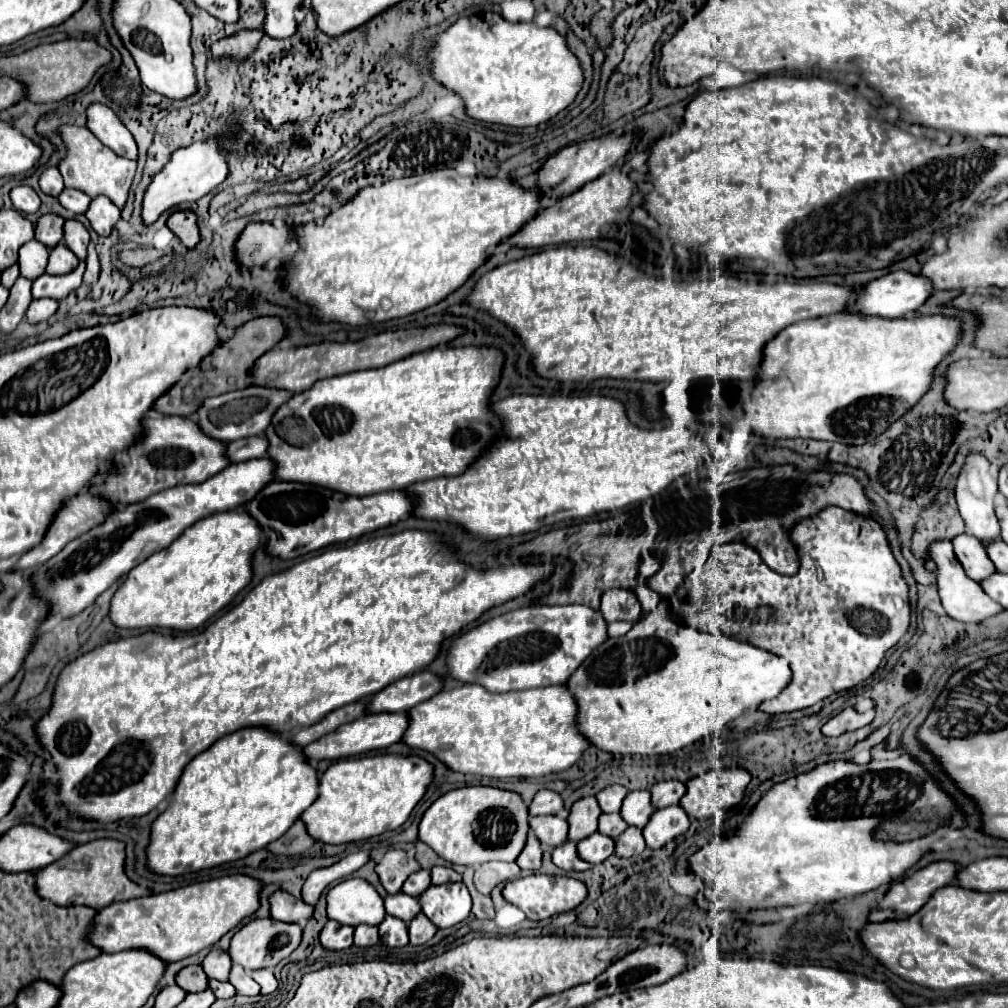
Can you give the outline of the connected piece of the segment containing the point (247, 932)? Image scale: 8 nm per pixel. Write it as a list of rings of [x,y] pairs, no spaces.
[[[253,919],[243,925],[231,939],[229,955],[233,963],[245,969],[275,969],[285,957],[289,957],[301,943],[303,929],[297,923],[283,923],[275,919]]]

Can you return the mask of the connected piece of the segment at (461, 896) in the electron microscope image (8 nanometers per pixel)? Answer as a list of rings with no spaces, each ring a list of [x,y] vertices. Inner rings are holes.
[[[463,883],[431,885],[421,897],[421,911],[439,927],[447,929],[465,921],[471,913],[471,895]]]

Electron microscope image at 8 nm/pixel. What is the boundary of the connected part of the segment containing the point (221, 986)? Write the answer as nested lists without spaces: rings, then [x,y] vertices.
[[[211,979],[211,991],[219,999],[229,999],[229,997],[237,995],[237,991],[235,991],[235,987],[231,983],[227,983],[227,981],[215,981],[215,979]]]

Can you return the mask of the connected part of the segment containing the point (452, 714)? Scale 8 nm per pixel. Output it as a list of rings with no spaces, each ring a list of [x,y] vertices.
[[[471,683],[449,691],[441,691],[429,701],[423,701],[413,709],[409,709],[411,723],[403,735],[403,741],[411,745],[414,750],[423,749],[437,755],[447,767],[459,773],[473,773],[473,775],[495,777],[495,779],[509,779],[509,777],[537,779],[573,767],[583,757],[583,753],[591,747],[591,741],[579,731],[577,715],[579,715],[579,707],[575,695],[567,685],[491,693],[483,689],[483,685]]]

